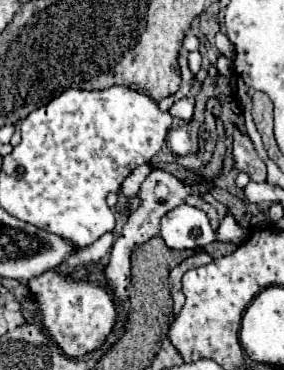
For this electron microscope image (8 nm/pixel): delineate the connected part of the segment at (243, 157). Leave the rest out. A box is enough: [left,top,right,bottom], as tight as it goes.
[231,127,267,183]

